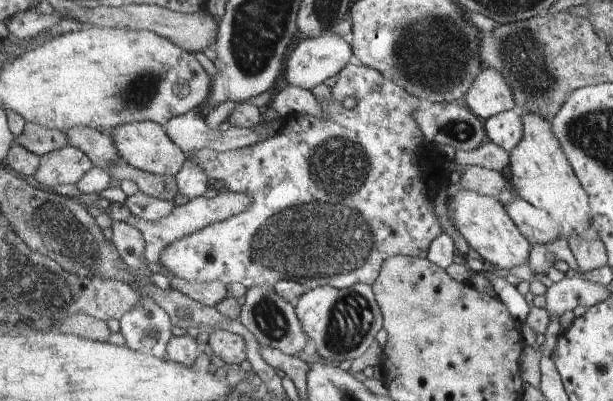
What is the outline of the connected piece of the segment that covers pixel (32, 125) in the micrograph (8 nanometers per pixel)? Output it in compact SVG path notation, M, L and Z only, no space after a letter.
M28 122L16 141L40 157L68 145L68 136L59 129L50 129L38 122Z

